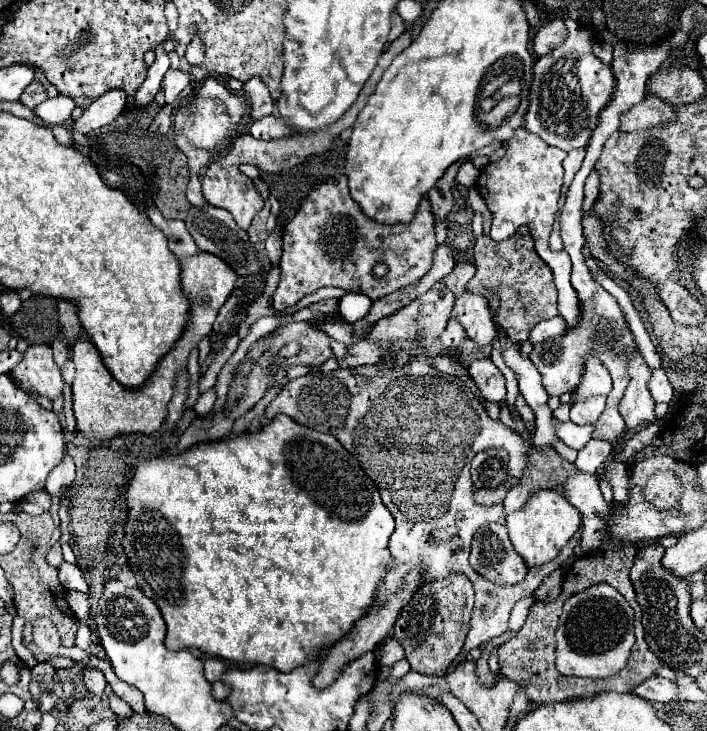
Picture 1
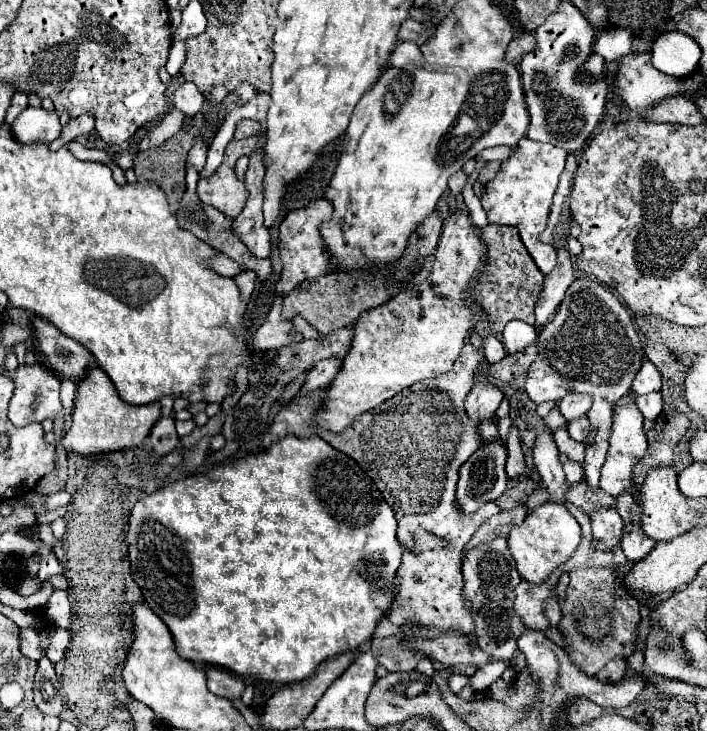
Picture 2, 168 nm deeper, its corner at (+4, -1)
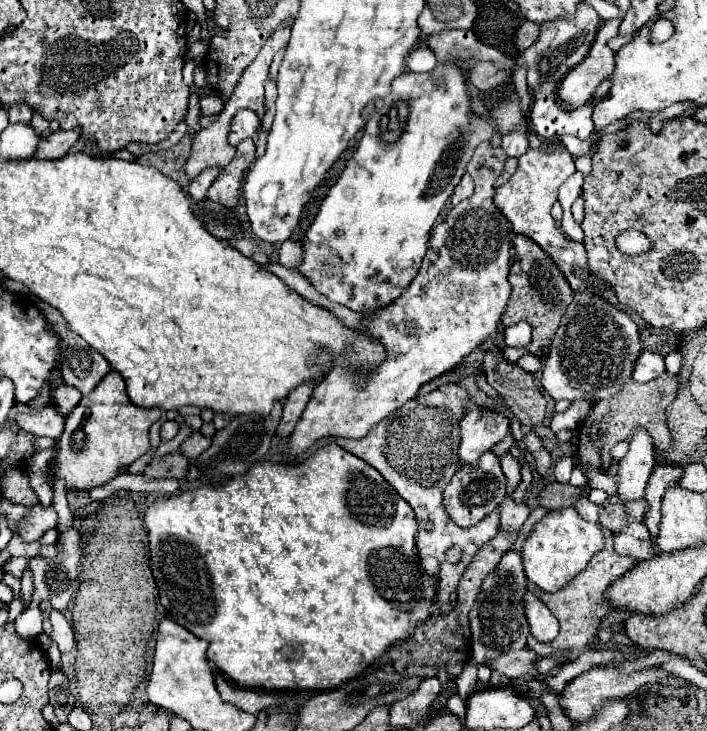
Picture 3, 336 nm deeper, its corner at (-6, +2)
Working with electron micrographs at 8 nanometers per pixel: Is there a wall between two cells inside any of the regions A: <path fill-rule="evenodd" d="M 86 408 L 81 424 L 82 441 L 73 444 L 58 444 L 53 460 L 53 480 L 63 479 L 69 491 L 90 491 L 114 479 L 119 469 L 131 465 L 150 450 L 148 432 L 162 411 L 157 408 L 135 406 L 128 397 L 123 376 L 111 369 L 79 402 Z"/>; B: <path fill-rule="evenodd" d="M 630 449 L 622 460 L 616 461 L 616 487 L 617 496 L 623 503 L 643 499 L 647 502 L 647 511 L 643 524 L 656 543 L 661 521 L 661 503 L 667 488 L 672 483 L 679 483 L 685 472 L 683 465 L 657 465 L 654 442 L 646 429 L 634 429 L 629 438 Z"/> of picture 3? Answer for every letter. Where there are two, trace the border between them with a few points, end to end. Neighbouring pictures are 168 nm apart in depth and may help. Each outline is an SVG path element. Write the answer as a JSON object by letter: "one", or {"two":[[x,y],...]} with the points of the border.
{"A":"one","B":{"two":[[656,464],[650,472],[645,485],[643,499]]}}

